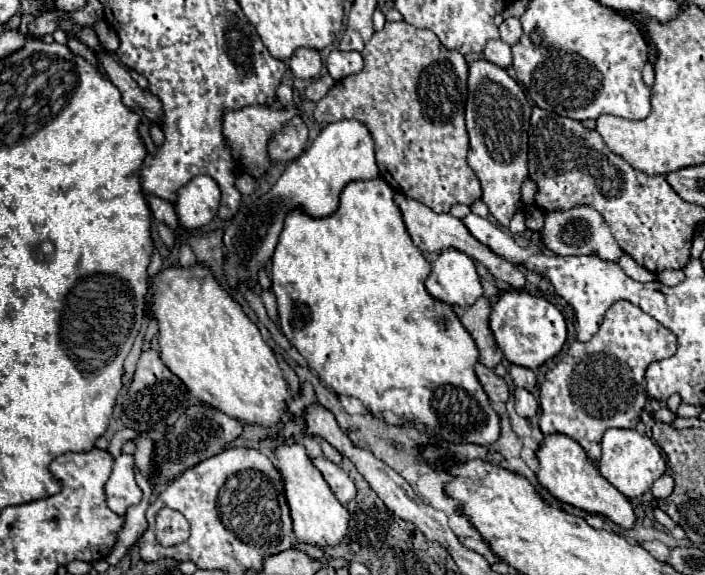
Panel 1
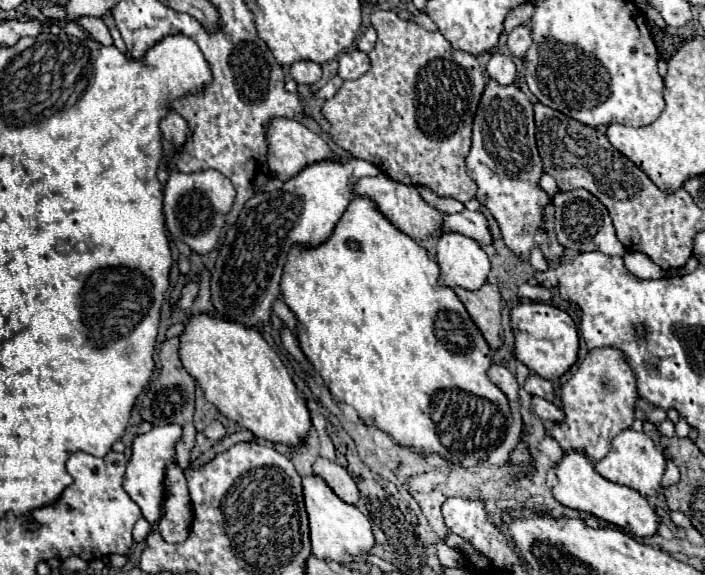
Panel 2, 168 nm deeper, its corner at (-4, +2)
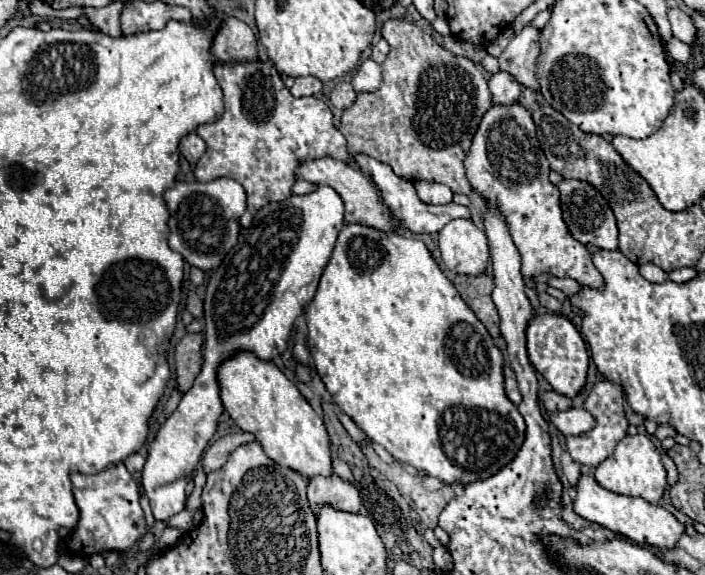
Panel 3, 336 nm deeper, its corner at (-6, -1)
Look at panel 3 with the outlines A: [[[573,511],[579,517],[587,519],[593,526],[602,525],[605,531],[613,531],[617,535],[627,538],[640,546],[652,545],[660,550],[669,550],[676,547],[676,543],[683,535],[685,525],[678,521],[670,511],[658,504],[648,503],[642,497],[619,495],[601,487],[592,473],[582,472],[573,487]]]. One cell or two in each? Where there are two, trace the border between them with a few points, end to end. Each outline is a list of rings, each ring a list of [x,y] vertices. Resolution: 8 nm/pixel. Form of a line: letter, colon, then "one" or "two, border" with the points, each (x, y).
A: one

